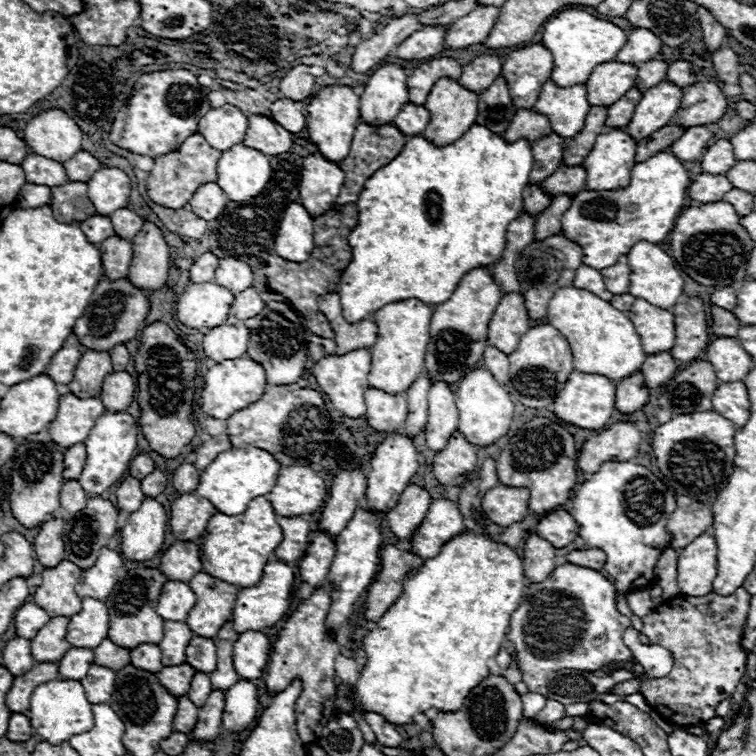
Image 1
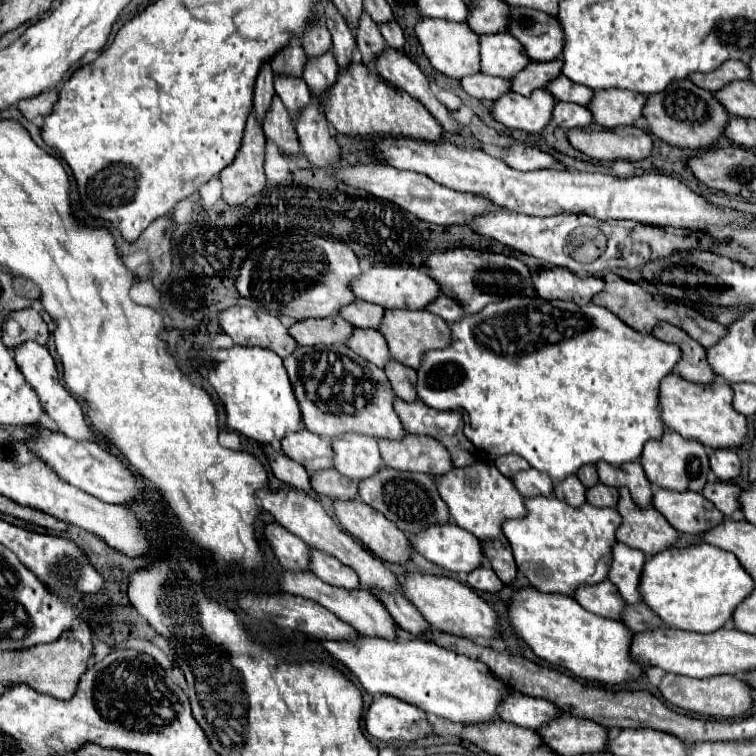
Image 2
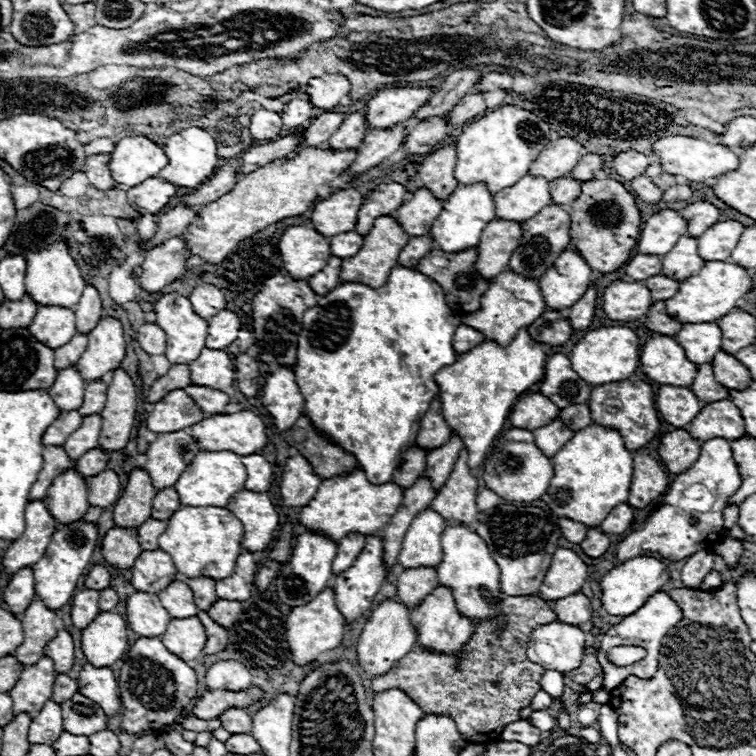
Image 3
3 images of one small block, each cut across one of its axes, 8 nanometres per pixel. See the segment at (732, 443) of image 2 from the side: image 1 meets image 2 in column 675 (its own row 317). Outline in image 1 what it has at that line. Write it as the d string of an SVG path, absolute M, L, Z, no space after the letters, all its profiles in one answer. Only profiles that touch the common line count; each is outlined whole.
M402 300L396 304L388 304L380 308L372 316L378 326L378 340L372 346L372 368L368 374L370 388L388 392L388 394L402 394L410 388L410 384L422 376L424 372L424 354L428 344L428 326L432 320L432 308L422 304L420 300Z

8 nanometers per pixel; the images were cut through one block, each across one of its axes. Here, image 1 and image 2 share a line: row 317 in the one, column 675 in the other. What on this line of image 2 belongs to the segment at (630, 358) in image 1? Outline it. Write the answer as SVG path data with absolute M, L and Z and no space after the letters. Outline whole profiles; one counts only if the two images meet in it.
M712 544L668 548L646 560L640 578L644 602L672 628L714 632L732 620L732 612L754 590L754 580L730 552Z

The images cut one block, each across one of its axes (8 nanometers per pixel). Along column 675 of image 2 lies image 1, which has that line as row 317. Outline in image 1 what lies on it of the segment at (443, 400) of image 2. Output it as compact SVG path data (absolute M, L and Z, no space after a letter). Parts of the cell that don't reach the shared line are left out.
M474 124L462 138L458 138L454 144L450 146L444 146L444 148L436 148L432 146L428 140L424 140L422 136L412 136L406 140L400 156L396 156L390 164L386 164L384 168L380 168L378 172L374 172L374 176L366 182L356 206L358 206L358 224L352 228L350 236L348 236L348 242L352 246L352 260L350 264L346 266L344 274L342 274L342 280L340 280L340 304L342 304L342 314L348 322L356 324L364 318L368 318L370 314L374 314L376 310L380 310L382 306L386 304L392 304L392 302L402 302L402 300L410 300L410 298L416 298L428 306L438 306L442 302L446 302L454 288L458 286L458 282L464 278L464 274L468 274L470 270L474 268L486 268L486 266L492 266L498 258L500 258L500 252L504 250L506 246L506 228L512 220L516 220L520 216L520 210L522 210L522 190L526 188L528 184L528 176L530 176L530 170L532 170L532 150L530 150L530 142L526 140L518 140L518 142L504 142L502 136L496 136L494 132L488 132L488 128L480 128L478 124Z

